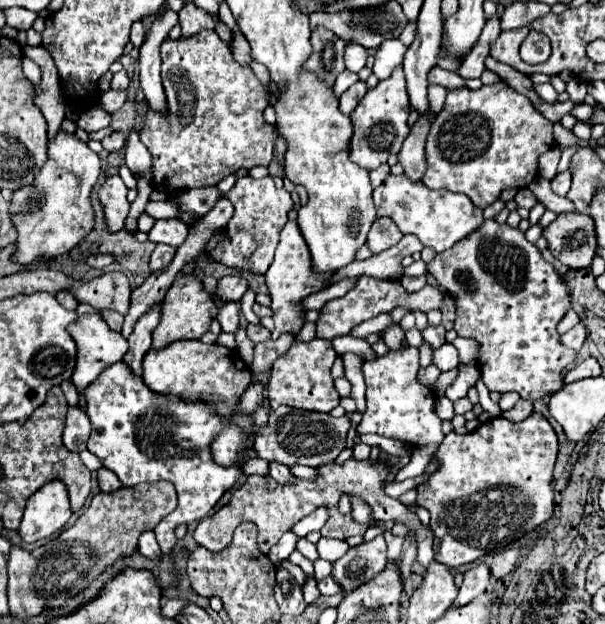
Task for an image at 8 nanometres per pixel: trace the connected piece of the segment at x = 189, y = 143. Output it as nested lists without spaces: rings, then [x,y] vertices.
[[[199,31],[191,39],[165,39],[165,43],[161,43],[161,59],[161,77],[169,101],[169,113],[161,115],[149,109],[141,131],[141,141],[153,155],[153,185],[157,191],[209,187],[217,185],[237,169],[269,165],[277,133],[275,127],[265,121],[263,111],[269,105],[271,93],[261,85],[251,67],[243,67],[231,57],[227,45],[215,31]]]

